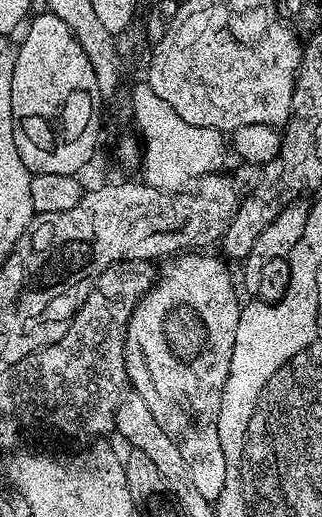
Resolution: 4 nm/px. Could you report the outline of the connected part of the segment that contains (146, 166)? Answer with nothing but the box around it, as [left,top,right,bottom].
[131,83,225,193]

